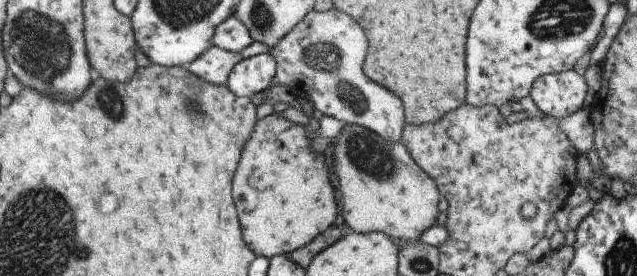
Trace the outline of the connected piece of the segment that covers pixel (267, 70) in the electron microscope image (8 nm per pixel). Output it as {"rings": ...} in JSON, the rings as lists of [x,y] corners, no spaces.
{"rings":[[[266,53],[239,60],[228,73],[226,86],[237,97],[251,97],[267,89],[276,73],[276,62]]]}

